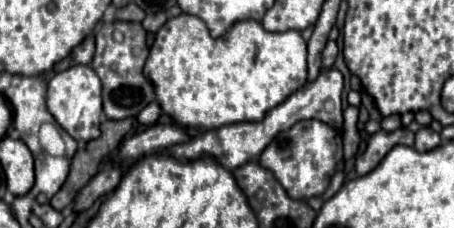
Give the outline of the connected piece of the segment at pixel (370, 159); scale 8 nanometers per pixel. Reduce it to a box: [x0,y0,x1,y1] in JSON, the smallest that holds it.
[356,128,414,176]

